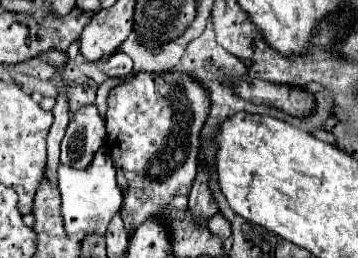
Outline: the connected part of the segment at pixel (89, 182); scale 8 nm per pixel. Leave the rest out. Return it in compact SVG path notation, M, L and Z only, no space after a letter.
M104 148L98 150L98 154L94 154L94 160L86 170L76 170L76 168L60 164L58 190L62 196L60 210L62 210L66 234L82 232L86 236L90 234L104 236L108 230L108 224L122 208L122 192L118 190L118 184L116 184L114 162L110 162L110 152Z

